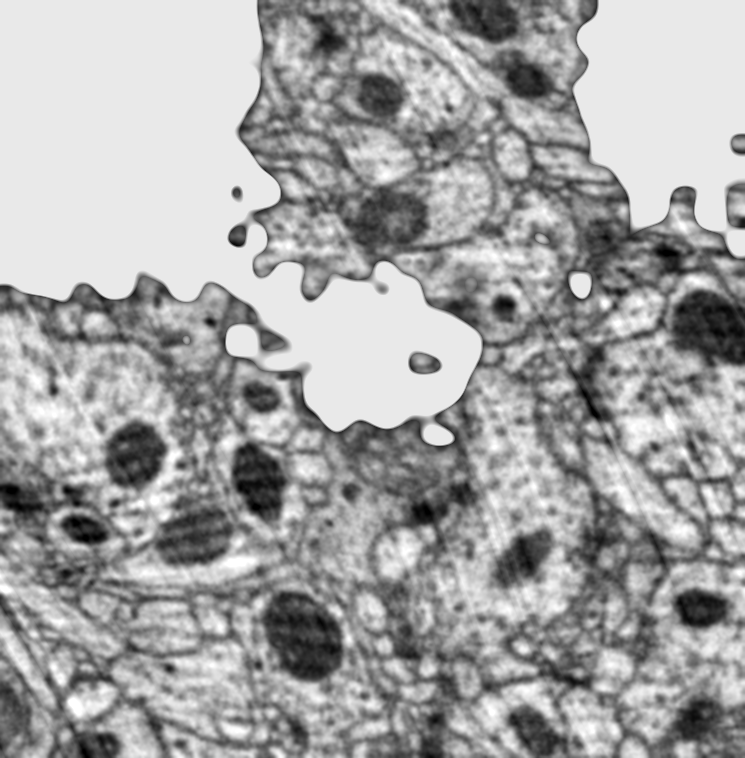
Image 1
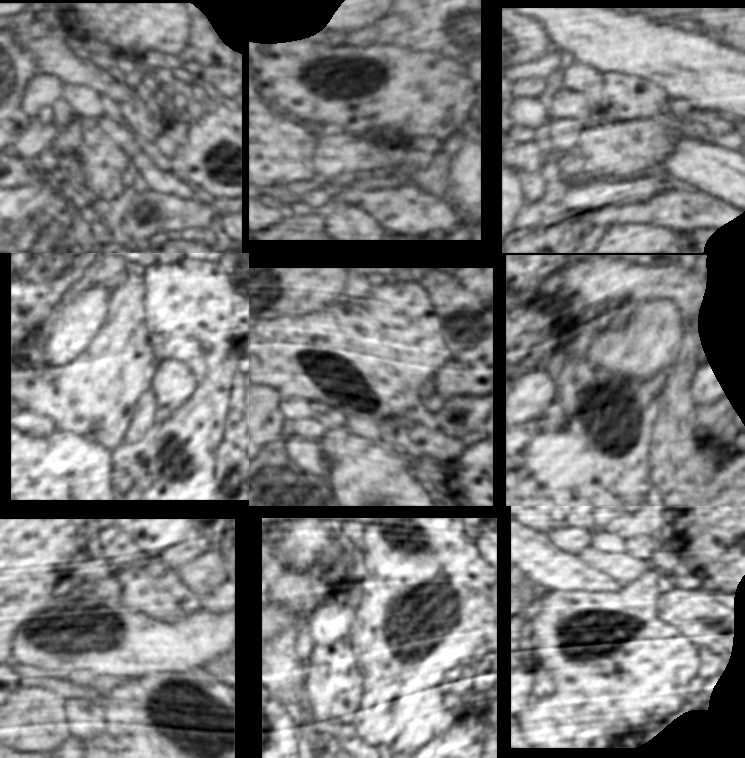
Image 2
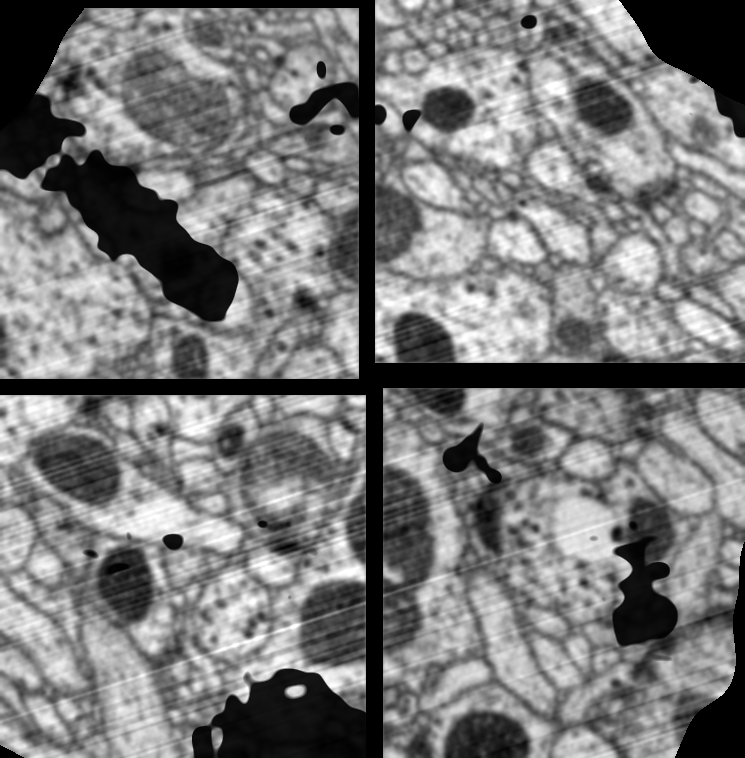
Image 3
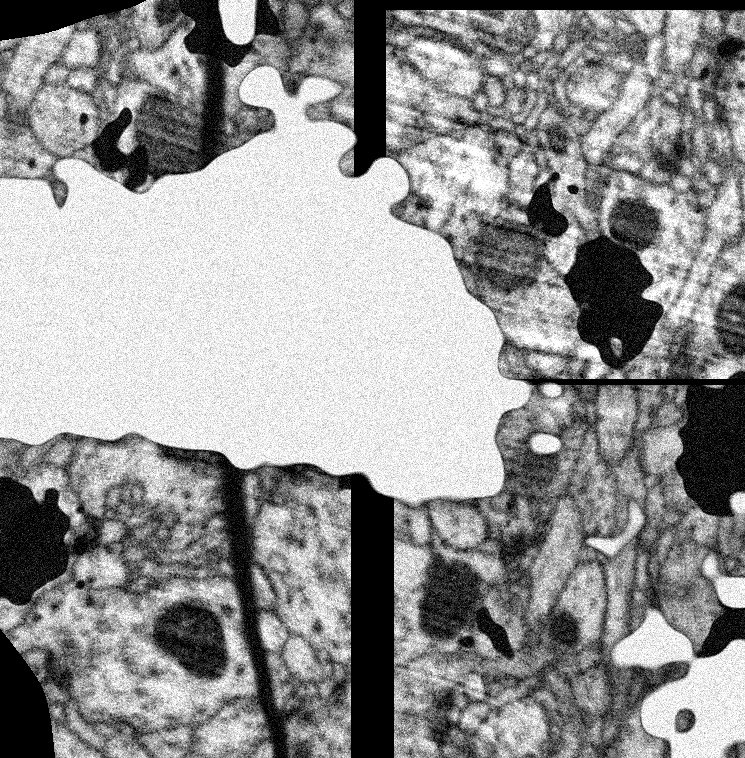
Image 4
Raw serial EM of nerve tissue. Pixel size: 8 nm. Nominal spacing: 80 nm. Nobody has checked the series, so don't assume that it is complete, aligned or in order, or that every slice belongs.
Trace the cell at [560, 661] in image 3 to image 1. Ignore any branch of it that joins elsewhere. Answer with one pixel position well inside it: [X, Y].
[739, 537]

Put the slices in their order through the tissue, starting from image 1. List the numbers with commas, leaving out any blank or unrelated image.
1, 4, 2, 3

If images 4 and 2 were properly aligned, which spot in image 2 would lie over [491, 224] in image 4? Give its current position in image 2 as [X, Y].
[234, 278]

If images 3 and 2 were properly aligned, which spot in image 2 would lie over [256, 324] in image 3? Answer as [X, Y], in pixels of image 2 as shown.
[208, 383]

